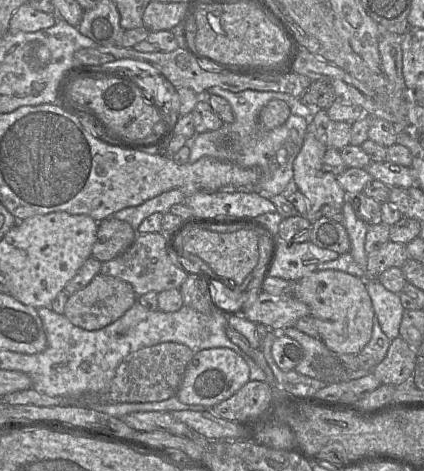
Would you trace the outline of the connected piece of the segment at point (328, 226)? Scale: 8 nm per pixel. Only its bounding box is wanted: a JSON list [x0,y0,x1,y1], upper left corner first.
[310,216,351,255]

